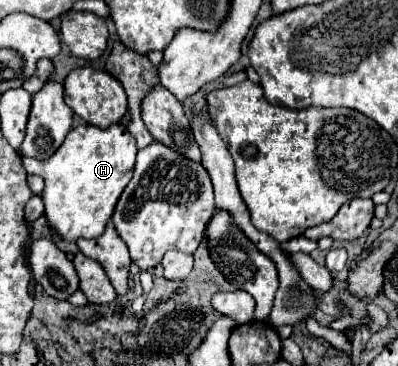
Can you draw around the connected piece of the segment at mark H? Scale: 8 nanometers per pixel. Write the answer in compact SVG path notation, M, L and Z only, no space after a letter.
M114 124L106 130L96 128L96 126L76 126L68 132L64 144L54 152L54 156L50 156L44 162L38 162L34 158L24 158L24 168L28 174L38 174L44 178L46 188L42 192L42 200L46 206L46 218L50 222L50 226L64 238L64 240L72 240L76 242L78 238L96 238L98 234L104 232L106 222L112 216L112 210L122 194L122 190L126 188L126 184L132 180L132 172L134 172L134 160L136 160L136 142L134 136L126 130L126 126L122 124Z

